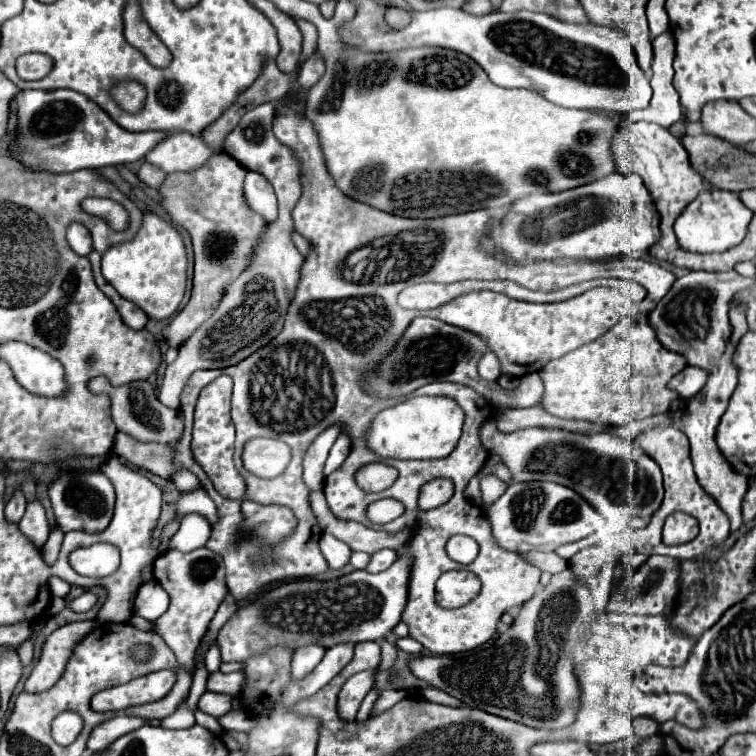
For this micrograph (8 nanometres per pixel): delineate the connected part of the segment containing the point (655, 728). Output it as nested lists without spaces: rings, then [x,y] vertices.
[[[640,717],[634,721],[634,733],[636,737],[652,737],[660,731],[660,723],[658,721],[652,721],[648,717]]]

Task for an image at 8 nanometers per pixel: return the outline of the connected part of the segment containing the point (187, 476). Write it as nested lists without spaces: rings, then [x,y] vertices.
[[[180,467],[174,471],[172,475],[172,483],[180,489],[180,491],[188,491],[188,489],[196,489],[200,487],[200,481],[196,479],[196,475],[192,471],[188,471],[186,467]]]

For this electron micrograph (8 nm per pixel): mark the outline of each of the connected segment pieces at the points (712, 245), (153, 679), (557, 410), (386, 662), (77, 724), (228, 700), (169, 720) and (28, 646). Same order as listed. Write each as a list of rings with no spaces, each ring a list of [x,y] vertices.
[[[710,189],[700,193],[692,203],[688,203],[674,223],[676,241],[682,249],[692,253],[720,253],[736,247],[744,235],[746,227],[752,219],[752,211],[740,201],[738,193]]]
[[[164,669],[158,673],[144,675],[142,679],[134,679],[126,685],[98,692],[91,700],[91,707],[99,712],[119,711],[138,703],[162,699],[174,687],[176,675],[176,671]]]
[[[646,315],[626,317],[620,325],[604,333],[604,337],[566,353],[540,369],[546,389],[542,405],[562,419],[582,419],[610,427],[628,425],[668,411],[670,401],[678,395],[666,385],[684,367],[686,363],[680,355],[656,343],[656,335],[648,325]]]
[[[384,641],[382,643],[382,663],[378,665],[378,671],[382,669],[388,669],[396,659],[396,645],[390,643],[390,641]]]
[[[64,711],[52,723],[52,737],[58,745],[70,745],[82,731],[82,719],[78,713]]]
[[[206,691],[200,701],[198,701],[198,709],[212,715],[212,717],[222,717],[224,713],[232,711],[232,697],[230,695],[224,695],[224,693],[212,693],[212,691]]]
[[[180,705],[180,709],[178,709],[176,713],[172,713],[170,717],[166,717],[166,719],[160,721],[160,725],[162,725],[164,729],[188,729],[188,727],[192,727],[194,723],[196,723],[196,721],[194,721],[194,715],[188,711],[186,705]]]
[[[28,639],[26,643],[22,643],[22,645],[18,647],[18,657],[20,657],[20,661],[22,661],[22,667],[28,667],[28,665],[32,663],[32,659],[34,659],[32,639]]]

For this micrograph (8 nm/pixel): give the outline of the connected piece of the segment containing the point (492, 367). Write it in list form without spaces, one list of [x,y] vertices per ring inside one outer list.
[[[486,351],[478,361],[478,373],[486,381],[496,381],[500,377],[500,363],[492,351]]]

